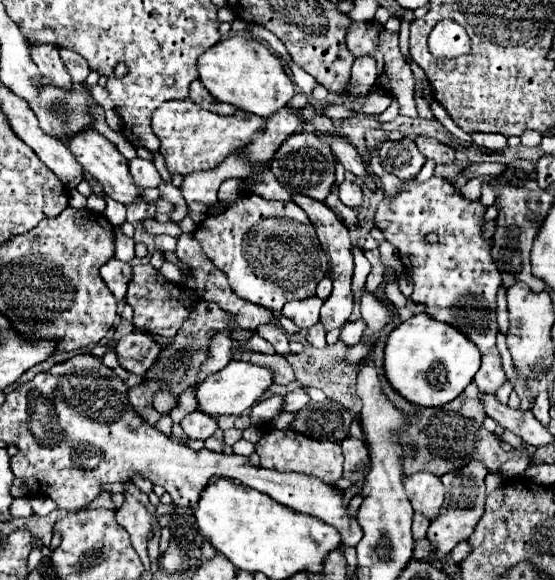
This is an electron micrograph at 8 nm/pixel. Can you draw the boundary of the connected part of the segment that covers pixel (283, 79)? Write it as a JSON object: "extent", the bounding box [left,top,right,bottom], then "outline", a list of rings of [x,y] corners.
{"extent":[196,36,294,116],"outline":[[[232,36],[220,40],[198,58],[196,66],[200,82],[218,102],[232,104],[256,116],[270,116],[270,112],[278,112],[278,108],[286,106],[294,96],[294,84],[286,76],[280,60],[254,38]]]}

